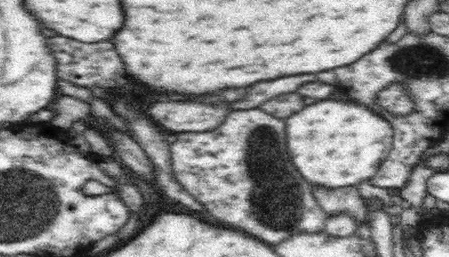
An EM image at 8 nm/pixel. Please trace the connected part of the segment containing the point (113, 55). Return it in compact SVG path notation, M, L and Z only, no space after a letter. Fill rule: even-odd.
M50 37L50 47L54 47L54 57L58 59L58 77L70 81L80 87L124 87L130 81L126 79L124 63L120 61L114 45L110 41L104 43L78 43L66 37Z

